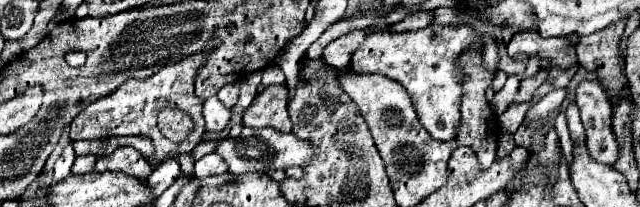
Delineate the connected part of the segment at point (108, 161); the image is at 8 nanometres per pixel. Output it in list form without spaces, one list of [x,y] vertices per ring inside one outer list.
[[[118,147],[110,155],[102,155],[94,163],[94,171],[122,171],[140,179],[148,179],[152,173],[150,163],[140,155],[140,151],[132,147]]]

